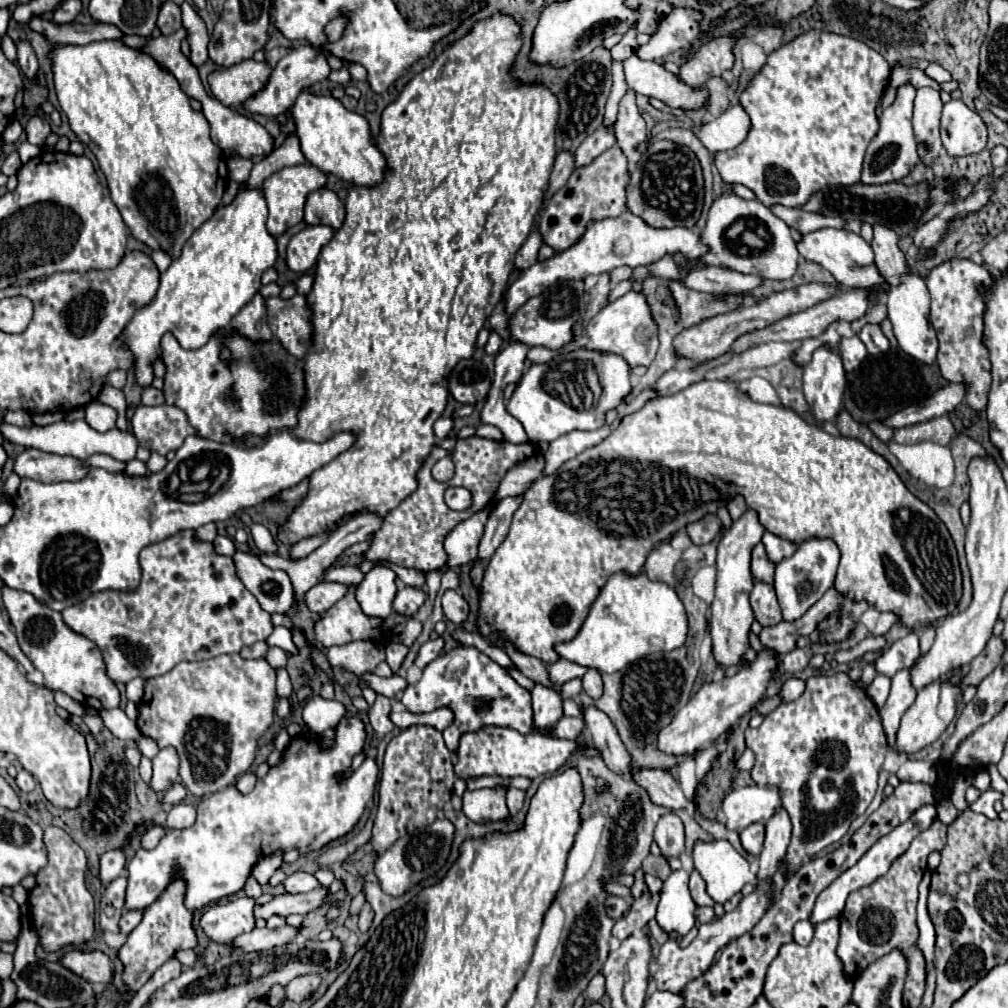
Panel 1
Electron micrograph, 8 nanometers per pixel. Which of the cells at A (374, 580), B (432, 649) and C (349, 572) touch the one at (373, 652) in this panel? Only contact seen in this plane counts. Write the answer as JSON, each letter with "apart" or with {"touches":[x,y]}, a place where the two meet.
{"A":"apart","B":"apart","C":"apart"}

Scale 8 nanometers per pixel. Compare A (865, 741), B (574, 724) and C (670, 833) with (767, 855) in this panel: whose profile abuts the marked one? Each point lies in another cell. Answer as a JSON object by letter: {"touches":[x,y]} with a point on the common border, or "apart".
{"A":{"touches":[788,845]},"B":"apart","C":"apart"}

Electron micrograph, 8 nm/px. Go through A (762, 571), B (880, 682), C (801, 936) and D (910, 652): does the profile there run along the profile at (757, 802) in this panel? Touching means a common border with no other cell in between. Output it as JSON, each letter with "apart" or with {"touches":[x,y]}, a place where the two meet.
{"A":"apart","B":"apart","C":"apart","D":"apart"}

